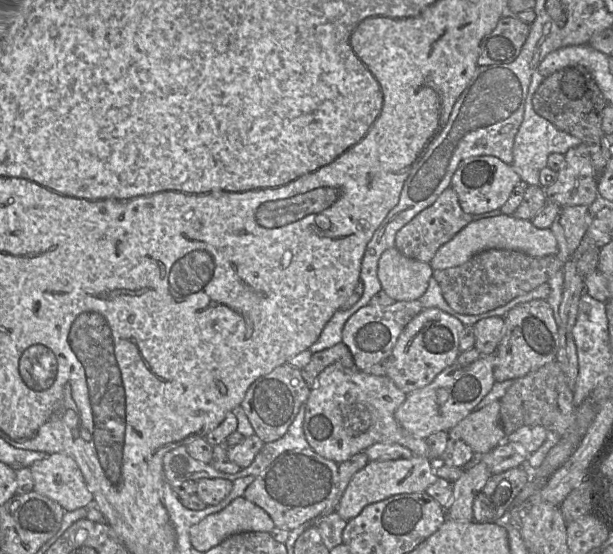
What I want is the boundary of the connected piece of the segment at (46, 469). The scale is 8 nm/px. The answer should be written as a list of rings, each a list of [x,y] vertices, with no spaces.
[[[53,453],[30,466],[33,490],[54,500],[65,511],[73,511],[93,504],[77,462],[64,453]]]

